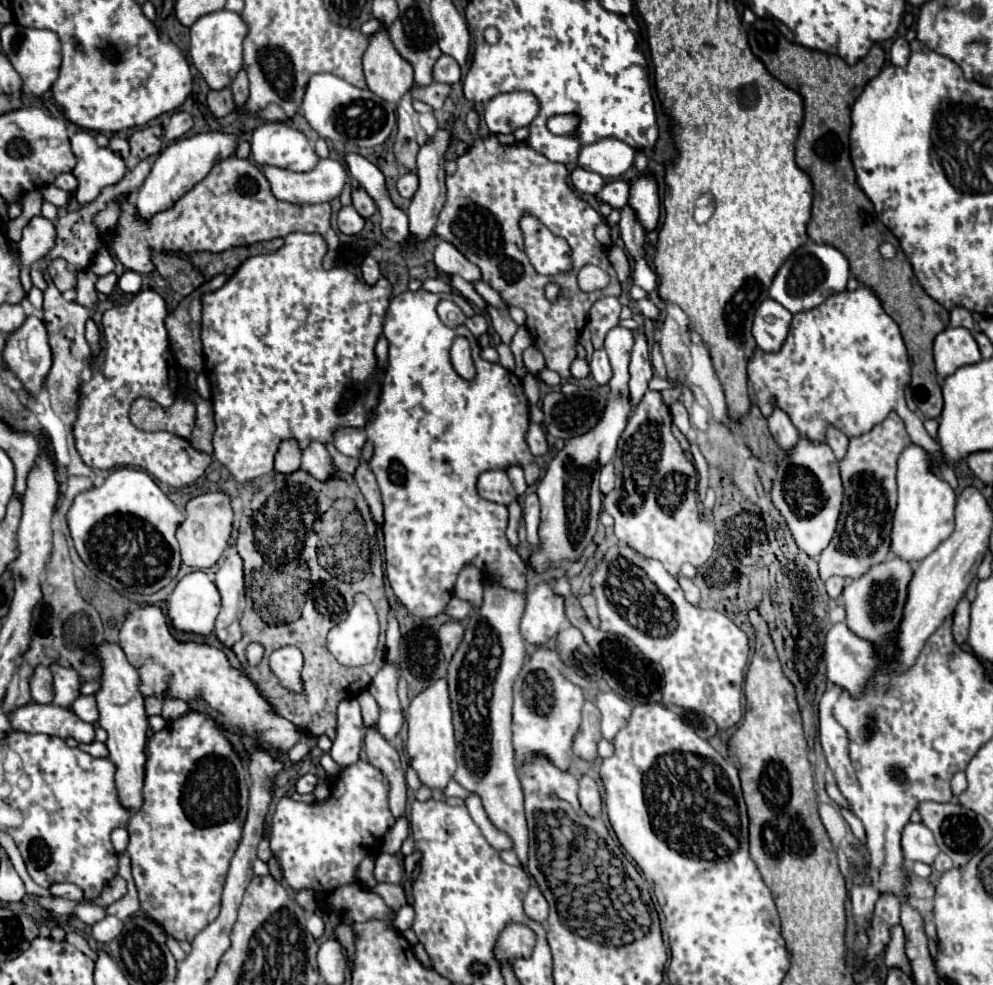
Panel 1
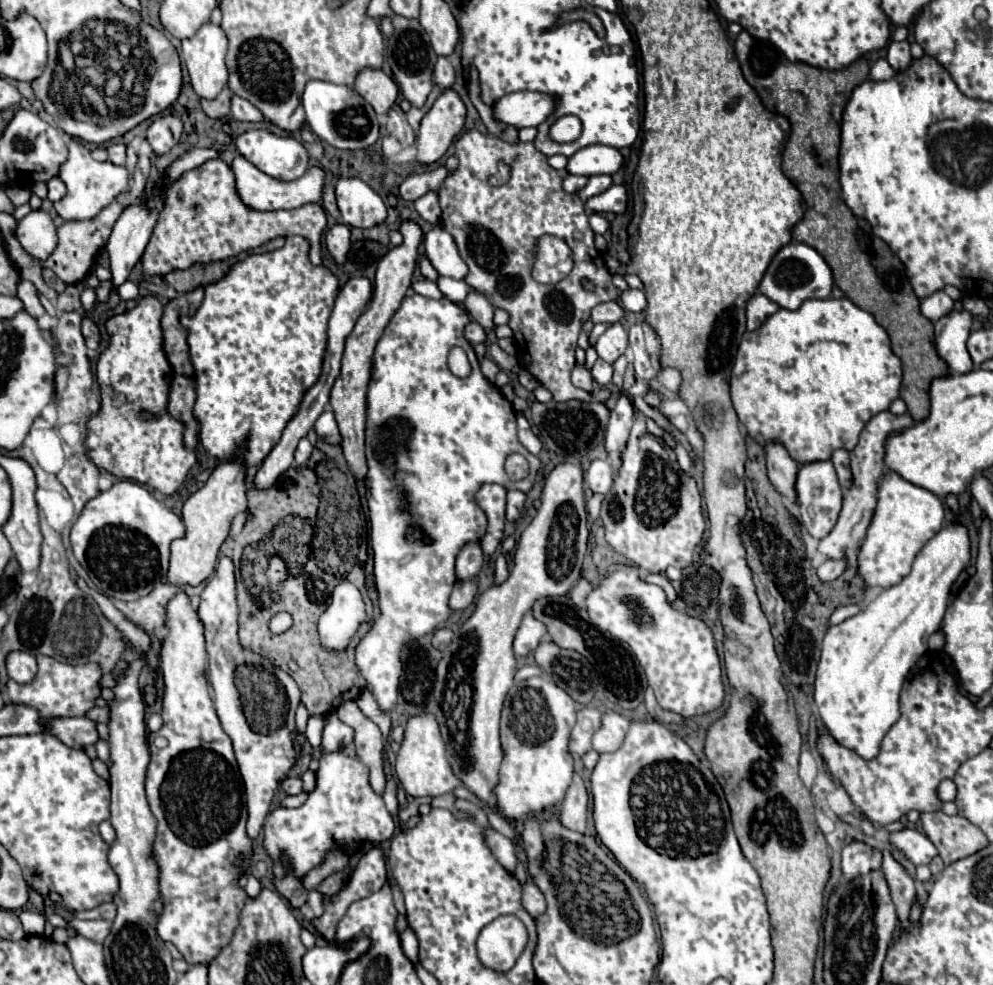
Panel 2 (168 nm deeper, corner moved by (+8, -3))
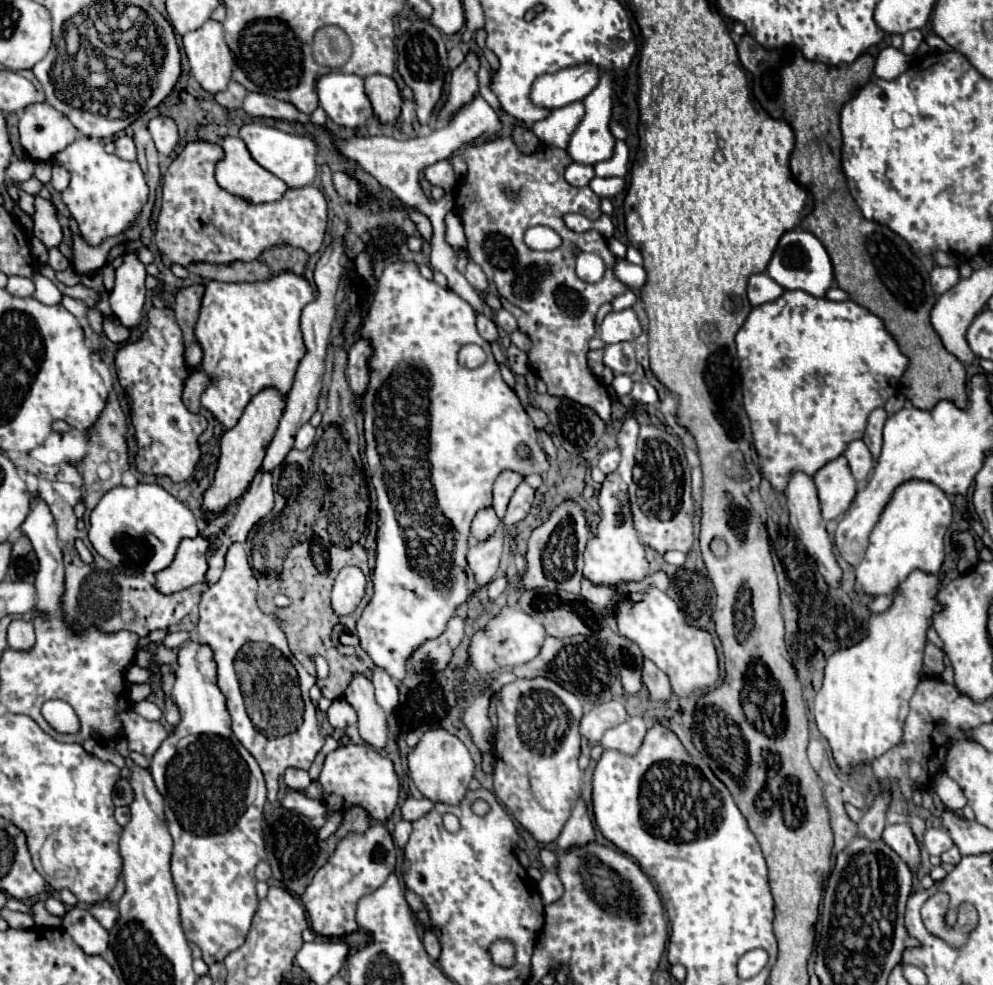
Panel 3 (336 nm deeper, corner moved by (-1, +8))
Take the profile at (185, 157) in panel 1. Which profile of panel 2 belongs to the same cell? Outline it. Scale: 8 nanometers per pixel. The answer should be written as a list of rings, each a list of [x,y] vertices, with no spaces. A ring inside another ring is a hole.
[[[162,174],[158,178],[158,182],[152,186],[150,194],[144,196],[142,202],[138,202],[136,206],[128,206],[120,218],[116,220],[114,228],[112,228],[112,234],[108,238],[108,244],[106,244],[106,250],[108,250],[108,256],[110,256],[110,272],[112,272],[112,282],[114,282],[114,288],[120,286],[122,282],[126,282],[130,270],[134,268],[134,264],[140,260],[148,240],[150,240],[150,234],[158,222],[158,216],[160,216],[160,210],[164,208],[164,198],[166,198],[166,192],[168,188],[172,186],[172,180]]]

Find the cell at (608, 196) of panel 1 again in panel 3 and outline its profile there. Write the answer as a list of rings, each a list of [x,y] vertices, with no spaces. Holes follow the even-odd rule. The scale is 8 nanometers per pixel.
[[[617,139],[615,147],[613,147],[613,157],[597,163],[595,165],[595,175],[597,177],[625,177],[627,159],[629,159],[629,149],[627,149],[625,141]]]

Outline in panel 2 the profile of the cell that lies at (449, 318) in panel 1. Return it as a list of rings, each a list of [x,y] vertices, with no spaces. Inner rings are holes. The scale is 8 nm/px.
[[[468,322],[468,326],[464,328],[464,336],[470,344],[480,344],[486,340],[486,334],[484,334],[484,328],[478,324],[478,322]]]

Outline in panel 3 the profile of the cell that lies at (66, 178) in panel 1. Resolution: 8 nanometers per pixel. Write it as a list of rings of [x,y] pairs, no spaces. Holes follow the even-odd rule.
[[[53,165],[53,179],[51,179],[51,185],[57,189],[57,191],[63,191],[69,183],[69,171],[59,167],[59,165]]]

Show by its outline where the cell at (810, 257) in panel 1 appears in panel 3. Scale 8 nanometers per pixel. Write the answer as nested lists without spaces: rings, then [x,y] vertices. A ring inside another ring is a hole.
[[[791,229],[781,239],[779,245],[767,265],[767,275],[773,277],[787,291],[805,291],[813,297],[825,297],[827,289],[833,285],[833,265],[831,259],[821,245],[821,241],[803,229]]]

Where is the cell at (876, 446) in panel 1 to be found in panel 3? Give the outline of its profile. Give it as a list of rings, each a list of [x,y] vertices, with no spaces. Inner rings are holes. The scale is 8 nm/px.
[[[875,409],[875,411],[869,415],[869,423],[867,423],[867,429],[865,429],[865,437],[863,437],[863,441],[865,441],[867,447],[871,449],[873,459],[877,459],[879,453],[881,453],[881,443],[883,443],[881,431],[883,431],[885,419],[887,419],[885,409]]]

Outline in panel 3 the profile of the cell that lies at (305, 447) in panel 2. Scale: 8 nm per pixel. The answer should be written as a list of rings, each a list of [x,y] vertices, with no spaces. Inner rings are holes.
[[[305,423],[295,435],[295,449],[301,449],[301,451],[307,449],[313,443],[313,439],[315,439],[315,427],[311,423]]]

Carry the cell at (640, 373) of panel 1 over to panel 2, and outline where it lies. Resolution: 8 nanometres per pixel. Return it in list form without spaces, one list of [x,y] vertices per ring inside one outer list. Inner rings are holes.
[[[620,394],[616,406],[610,412],[610,422],[606,428],[606,452],[612,460],[614,472],[620,466],[620,452],[624,450],[626,438],[632,428],[632,418],[634,418],[634,406],[628,394]]]

